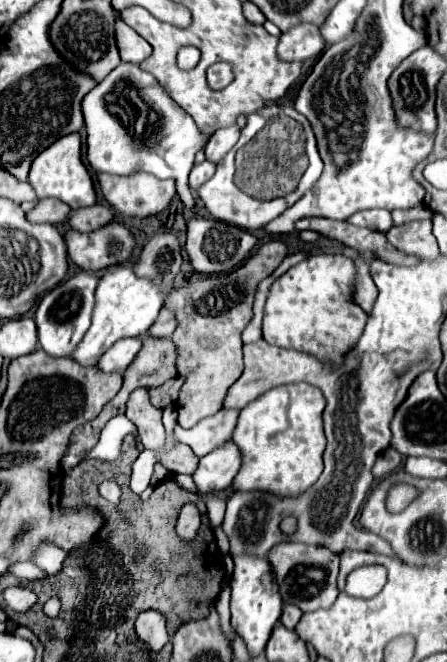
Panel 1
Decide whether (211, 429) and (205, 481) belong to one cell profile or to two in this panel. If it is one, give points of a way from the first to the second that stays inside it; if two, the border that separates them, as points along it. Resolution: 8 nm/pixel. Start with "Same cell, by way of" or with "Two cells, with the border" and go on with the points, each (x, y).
Two cells, with the border (199, 459), (206, 456), (206, 454), (213, 452), (216, 448), (221, 448), (224, 444), (227, 444), (229, 443), (229, 441), (231, 441)

